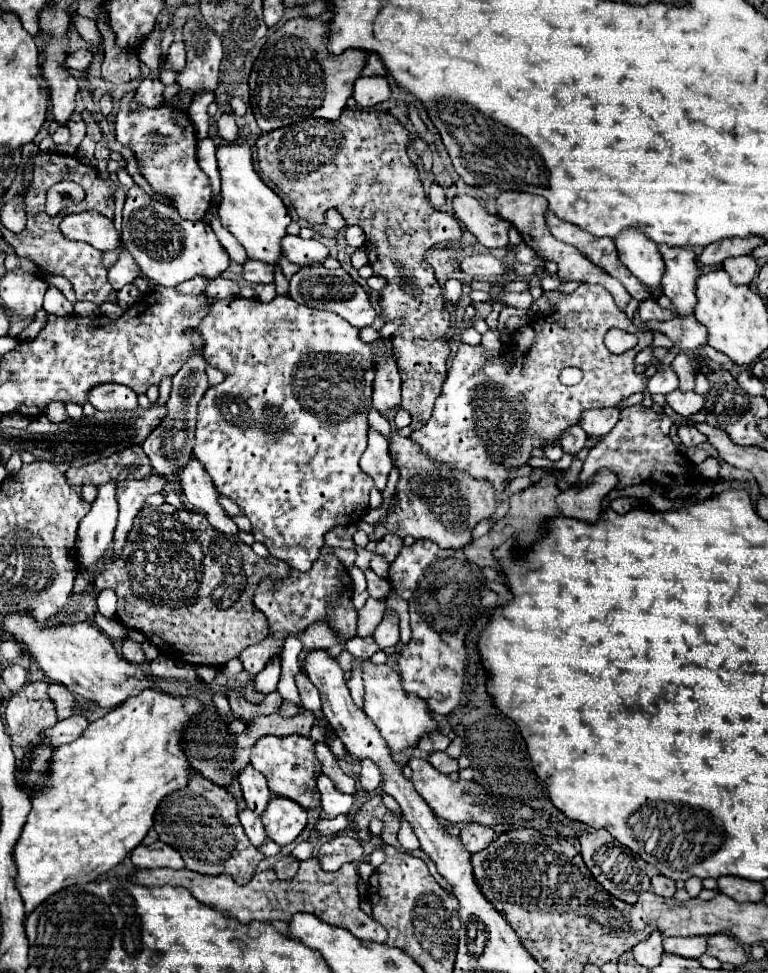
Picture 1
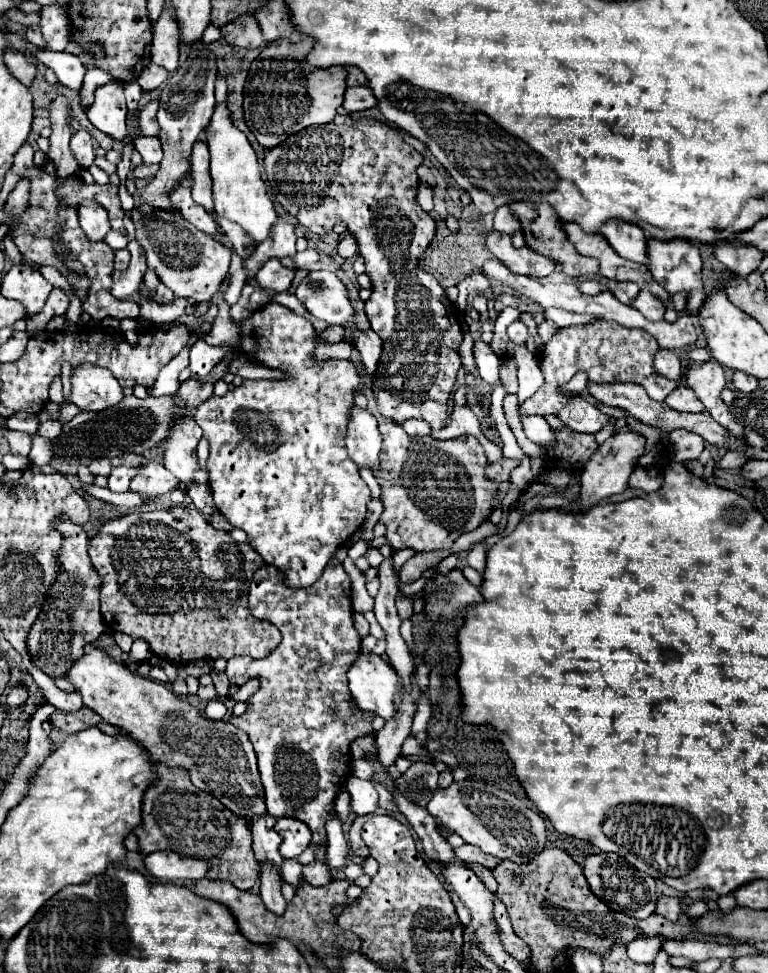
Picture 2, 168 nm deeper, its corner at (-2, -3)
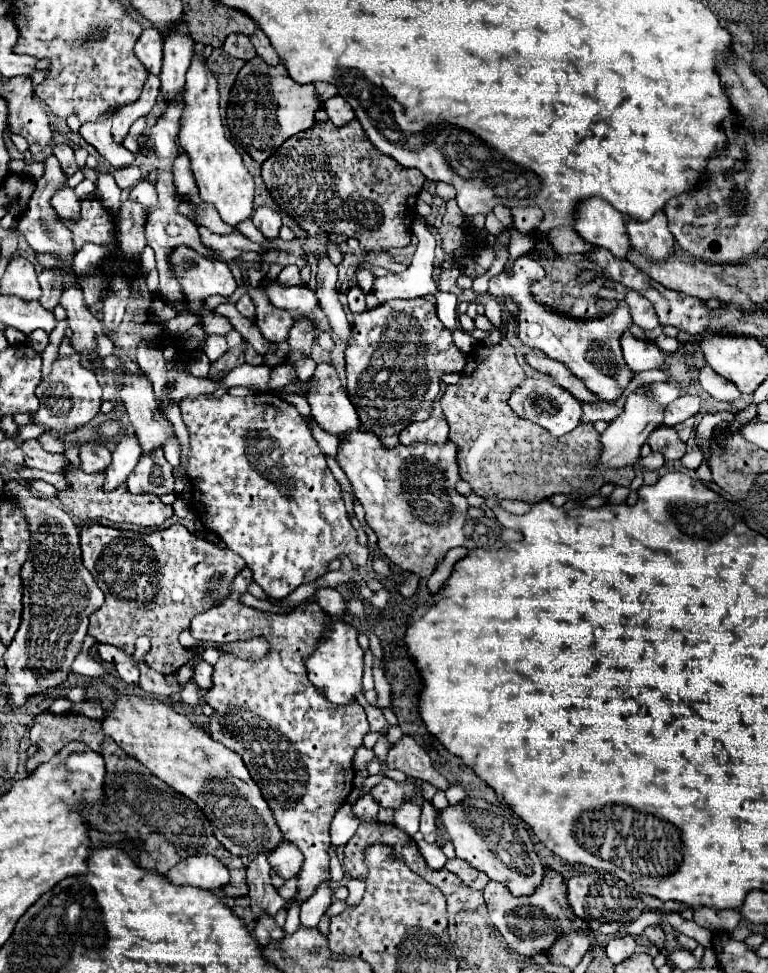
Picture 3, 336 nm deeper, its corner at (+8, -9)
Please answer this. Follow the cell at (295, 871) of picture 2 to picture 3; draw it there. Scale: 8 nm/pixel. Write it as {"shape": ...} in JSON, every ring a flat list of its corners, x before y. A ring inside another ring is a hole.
{"shape":[[291,906,287,910,287,922,285,922,285,934,293,934,299,928,299,906]]}

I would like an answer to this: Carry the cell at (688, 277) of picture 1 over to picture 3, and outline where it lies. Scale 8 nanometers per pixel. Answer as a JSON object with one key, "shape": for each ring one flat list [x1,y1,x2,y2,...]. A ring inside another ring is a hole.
{"shape":[[657,212,653,220,645,220,645,224,627,220,627,234,633,248,653,260,663,260,675,252,675,238,667,228,667,218,663,212]]}

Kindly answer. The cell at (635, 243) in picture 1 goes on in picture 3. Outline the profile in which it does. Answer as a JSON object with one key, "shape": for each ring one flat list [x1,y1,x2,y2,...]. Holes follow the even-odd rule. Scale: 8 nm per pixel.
{"shape":[[581,200,581,208,577,210,577,224,573,224,581,238,585,238,591,244,597,244,599,248,609,250,617,258,625,258,629,252,629,236,625,228,625,218,605,200]]}

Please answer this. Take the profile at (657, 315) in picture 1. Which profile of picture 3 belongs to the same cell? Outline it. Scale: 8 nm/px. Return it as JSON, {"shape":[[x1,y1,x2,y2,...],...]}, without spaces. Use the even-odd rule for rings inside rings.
{"shape":[[629,290,625,302,627,302,629,310,631,310,631,318,633,318,633,322,635,322,641,330,649,332,649,330,653,330,653,328,659,326,655,308,653,308,653,306,649,304,649,300,645,300,639,292]]}

